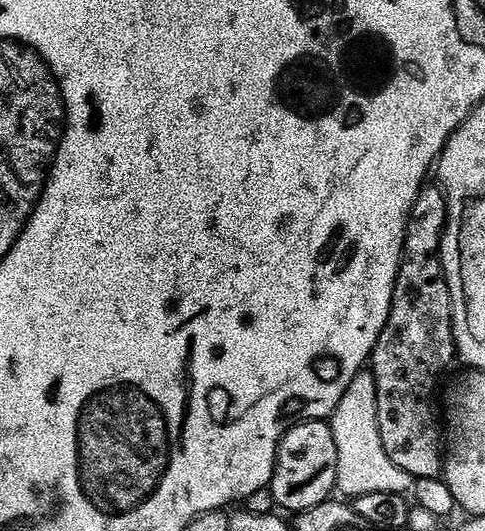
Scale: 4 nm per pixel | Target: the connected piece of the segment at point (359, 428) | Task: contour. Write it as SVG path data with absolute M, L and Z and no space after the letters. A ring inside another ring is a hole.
M360 370L346 388L329 424L338 449L338 475L336 490L354 499L363 494L408 494L415 479L399 467L386 454L381 443L376 417L376 381L368 370Z

